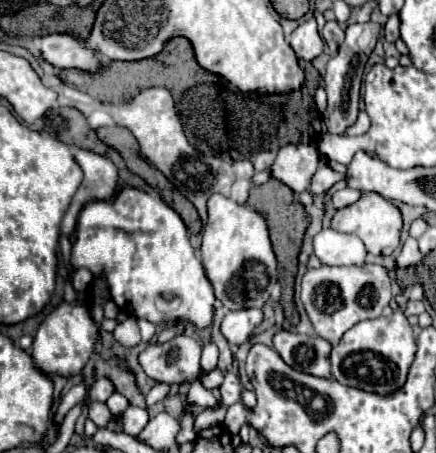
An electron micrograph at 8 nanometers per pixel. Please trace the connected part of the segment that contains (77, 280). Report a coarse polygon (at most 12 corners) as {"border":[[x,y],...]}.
{"border":[[78,268],[72,282],[76,290],[84,290],[90,280],[86,268]]}

